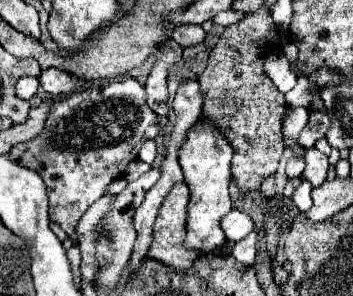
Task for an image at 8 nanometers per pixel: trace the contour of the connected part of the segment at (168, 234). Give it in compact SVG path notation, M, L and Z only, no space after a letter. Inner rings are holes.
M180 182L166 194L160 206L154 222L154 240L146 254L174 270L188 270L198 258L198 252L182 248L186 236L186 202L189 202L189 190Z

